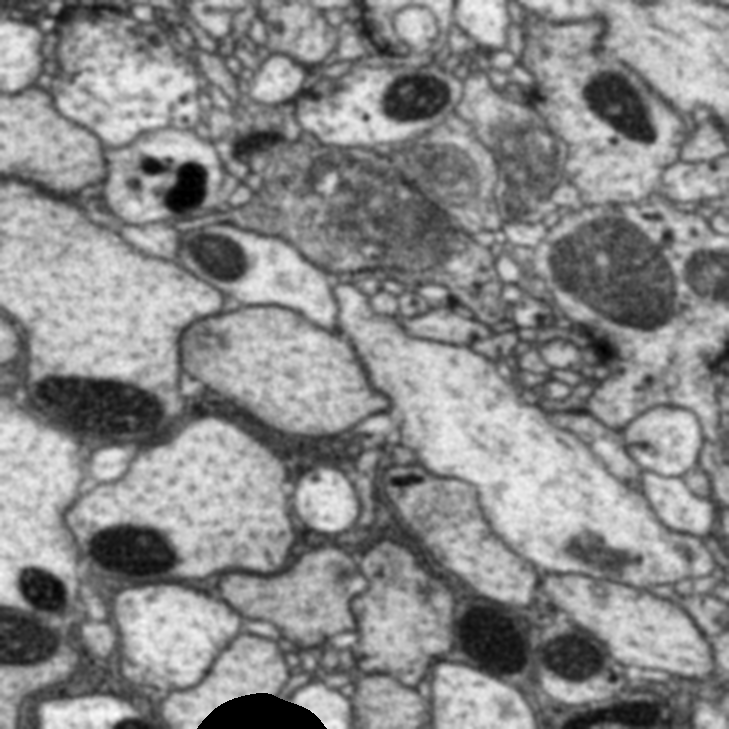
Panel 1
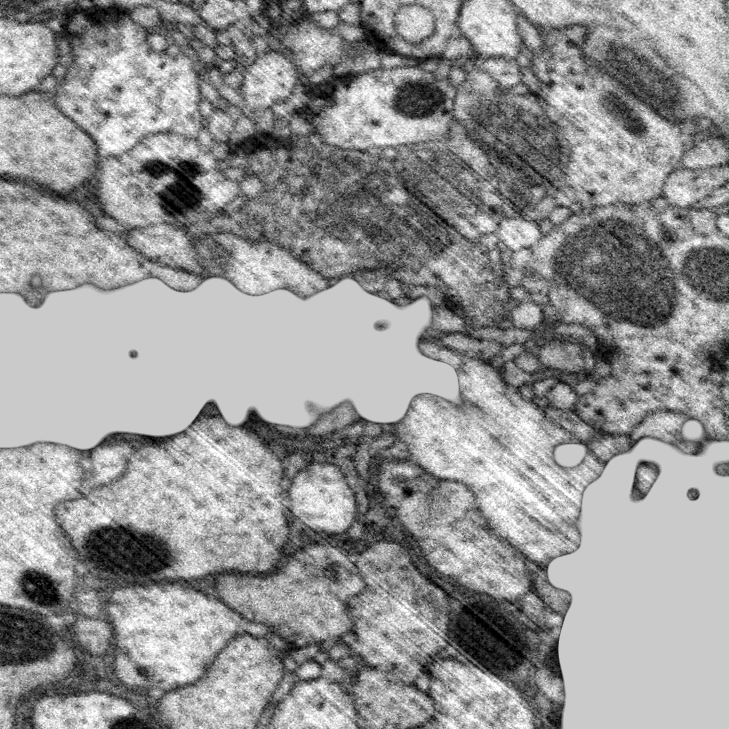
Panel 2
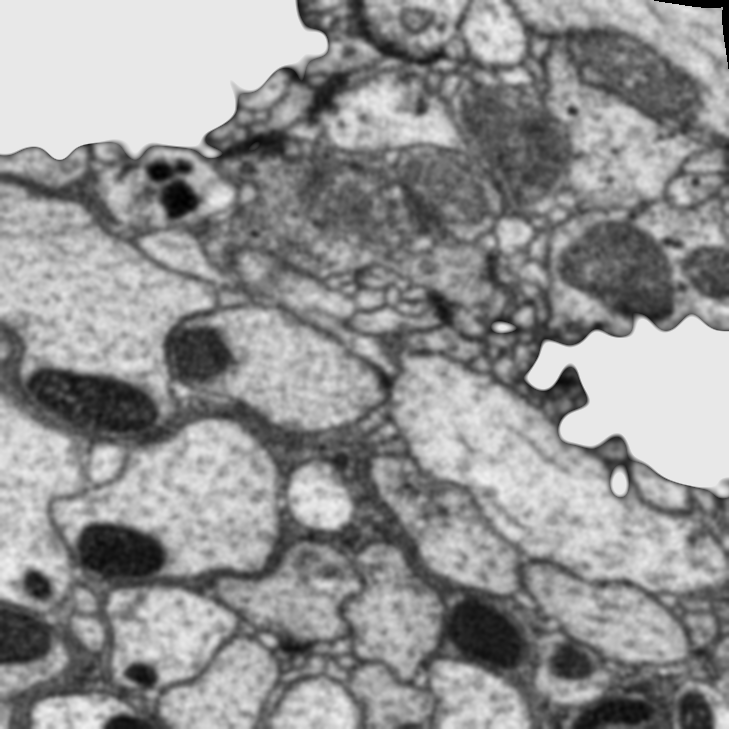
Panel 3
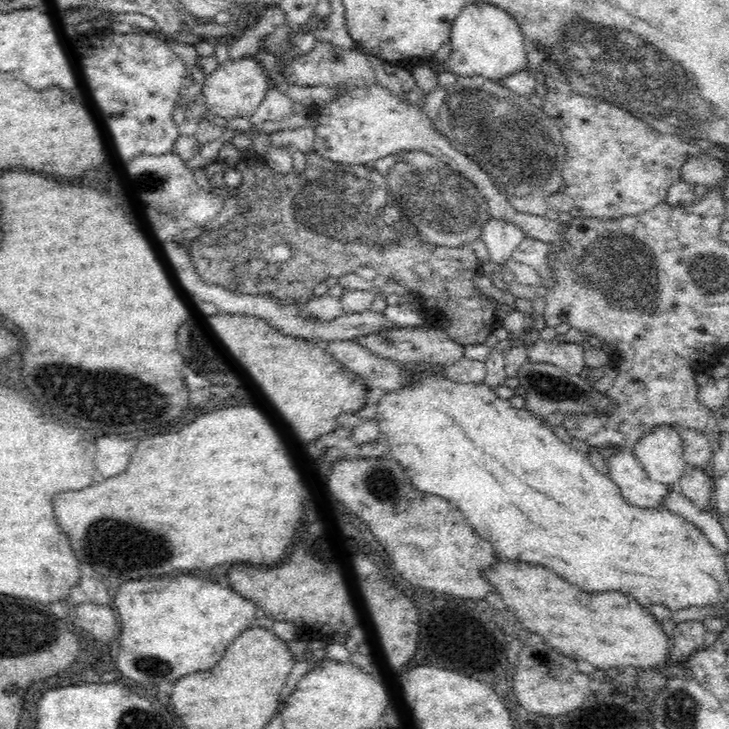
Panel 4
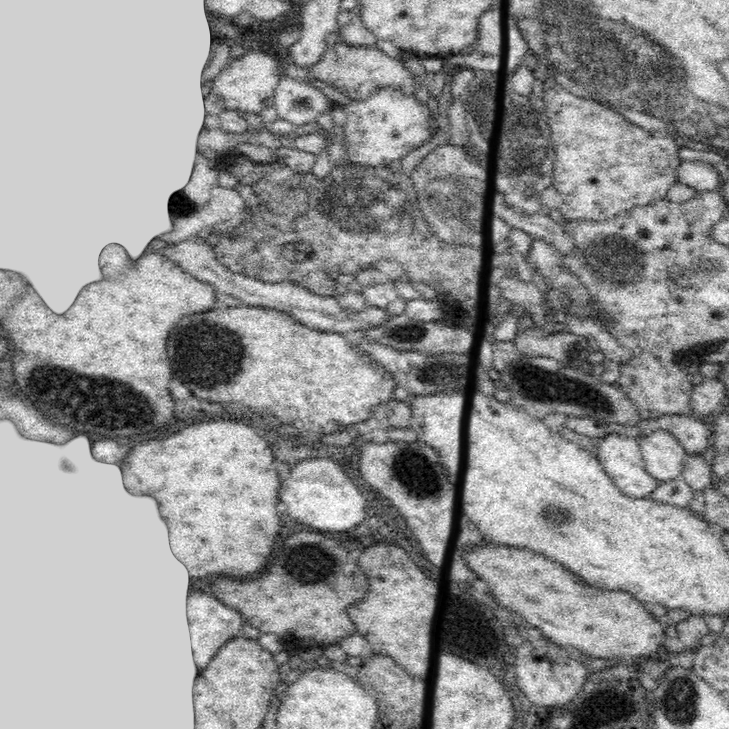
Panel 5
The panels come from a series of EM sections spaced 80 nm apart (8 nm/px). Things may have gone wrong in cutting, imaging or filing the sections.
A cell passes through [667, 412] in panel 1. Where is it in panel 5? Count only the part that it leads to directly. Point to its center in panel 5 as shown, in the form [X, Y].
[663, 456]

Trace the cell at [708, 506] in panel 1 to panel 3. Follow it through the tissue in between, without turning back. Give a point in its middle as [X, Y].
[669, 495]

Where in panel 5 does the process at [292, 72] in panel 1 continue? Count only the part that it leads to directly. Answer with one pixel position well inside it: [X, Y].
[248, 85]

